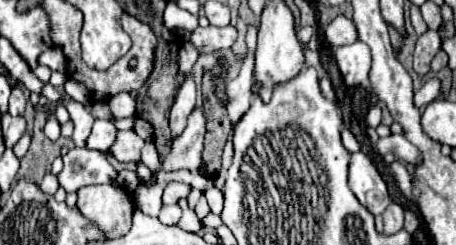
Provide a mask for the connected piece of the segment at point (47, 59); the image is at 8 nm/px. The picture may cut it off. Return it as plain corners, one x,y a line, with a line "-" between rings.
49,47
39,55
39,65
47,65
51,71
61,71
65,73
65,55
59,47

